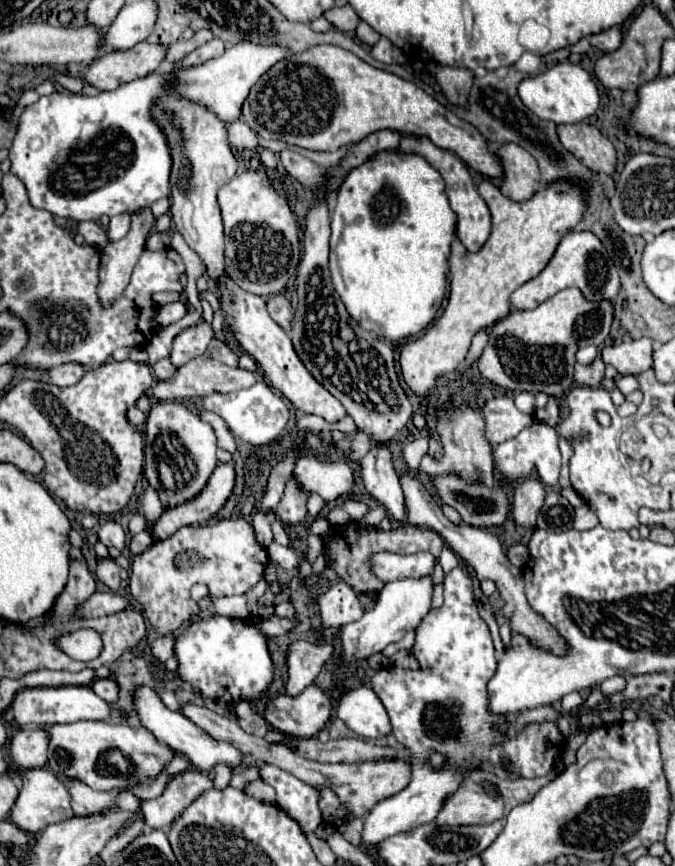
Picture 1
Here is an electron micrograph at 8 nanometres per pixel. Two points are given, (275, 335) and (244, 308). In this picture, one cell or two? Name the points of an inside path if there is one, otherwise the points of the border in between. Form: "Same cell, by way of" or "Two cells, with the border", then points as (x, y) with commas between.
Same cell, by way of (245, 323)

